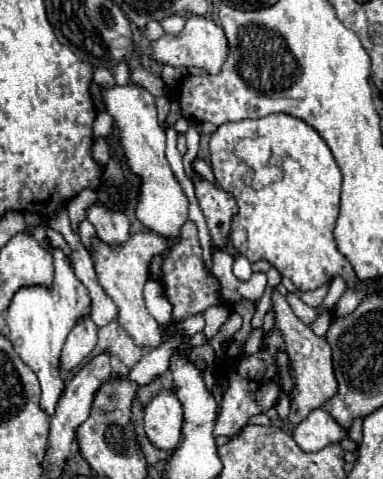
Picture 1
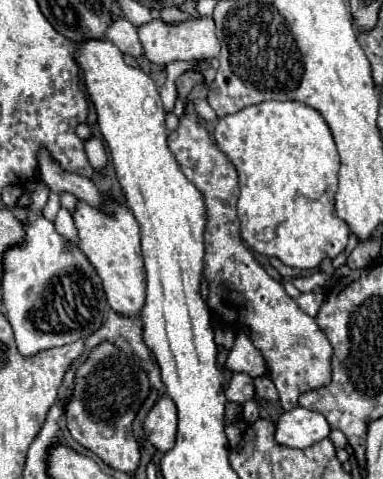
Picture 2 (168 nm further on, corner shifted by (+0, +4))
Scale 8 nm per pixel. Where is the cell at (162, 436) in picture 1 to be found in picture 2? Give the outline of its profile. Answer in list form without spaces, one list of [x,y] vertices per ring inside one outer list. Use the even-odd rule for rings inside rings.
[[[162,397],[144,419],[144,433],[158,451],[170,451],[176,441],[176,405]]]

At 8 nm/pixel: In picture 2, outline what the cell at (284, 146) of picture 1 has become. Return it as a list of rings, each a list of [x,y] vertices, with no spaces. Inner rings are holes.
[[[264,101],[244,107],[234,115],[218,119],[214,139],[220,151],[234,163],[240,177],[238,217],[246,245],[260,255],[278,257],[284,265],[296,269],[314,269],[324,257],[334,259],[344,251],[350,235],[346,221],[336,217],[334,195],[338,189],[340,157],[332,139],[332,131],[324,117],[302,101]]]

